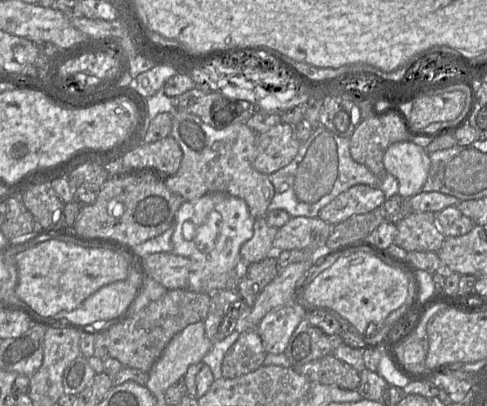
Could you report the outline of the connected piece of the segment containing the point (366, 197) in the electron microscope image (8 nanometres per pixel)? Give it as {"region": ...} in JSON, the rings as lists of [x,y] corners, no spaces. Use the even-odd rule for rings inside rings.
{"region":[[[365,184],[354,185],[340,193],[324,206],[318,218],[324,222],[336,225],[352,216],[368,213],[385,202],[385,194],[379,186]]]}

